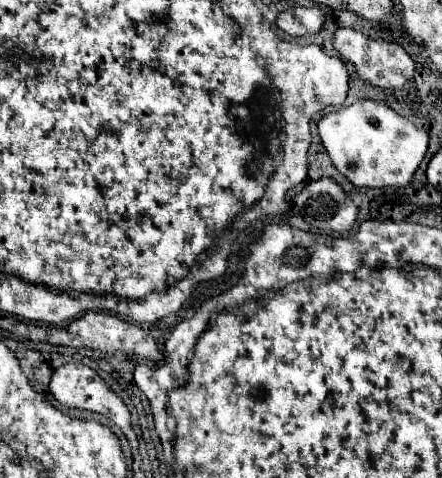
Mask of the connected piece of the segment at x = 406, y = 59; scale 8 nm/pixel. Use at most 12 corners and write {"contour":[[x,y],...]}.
{"contour":[[339,28],[333,46],[379,88],[401,88],[415,72],[395,42]]}

